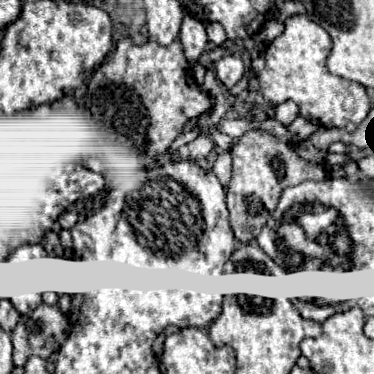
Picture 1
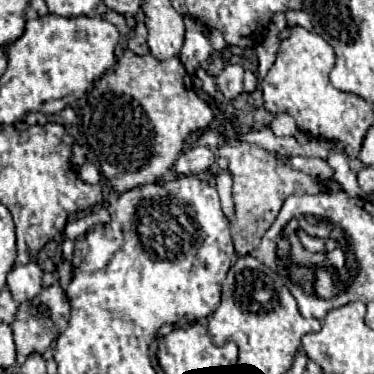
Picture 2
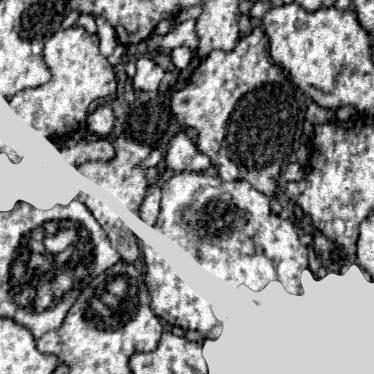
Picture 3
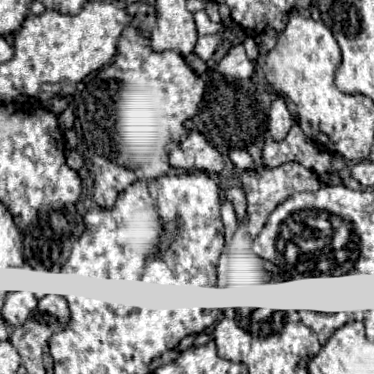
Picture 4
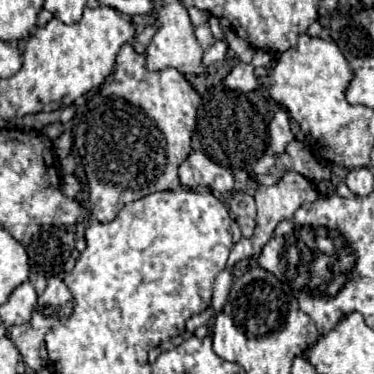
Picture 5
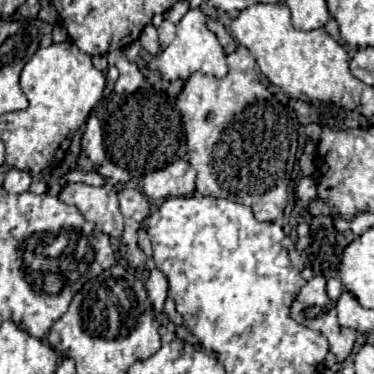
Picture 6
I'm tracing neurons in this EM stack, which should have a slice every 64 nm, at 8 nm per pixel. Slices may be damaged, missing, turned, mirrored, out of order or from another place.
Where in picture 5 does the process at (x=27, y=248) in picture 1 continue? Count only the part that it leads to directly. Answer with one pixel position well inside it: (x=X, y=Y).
(x=20, y=307)

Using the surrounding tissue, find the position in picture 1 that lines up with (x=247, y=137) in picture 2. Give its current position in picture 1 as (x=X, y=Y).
(x=247, y=126)

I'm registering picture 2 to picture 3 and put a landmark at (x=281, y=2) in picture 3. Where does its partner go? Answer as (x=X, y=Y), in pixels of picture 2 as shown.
(x=104, y=14)

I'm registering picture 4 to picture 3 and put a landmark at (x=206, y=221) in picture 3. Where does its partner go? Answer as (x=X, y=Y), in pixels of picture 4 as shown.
(x=178, y=224)

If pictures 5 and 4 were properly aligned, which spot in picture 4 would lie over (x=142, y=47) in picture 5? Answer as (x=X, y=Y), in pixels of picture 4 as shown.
(x=145, y=35)

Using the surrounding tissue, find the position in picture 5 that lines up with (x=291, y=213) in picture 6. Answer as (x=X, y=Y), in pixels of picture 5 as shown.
(x=81, y=214)

